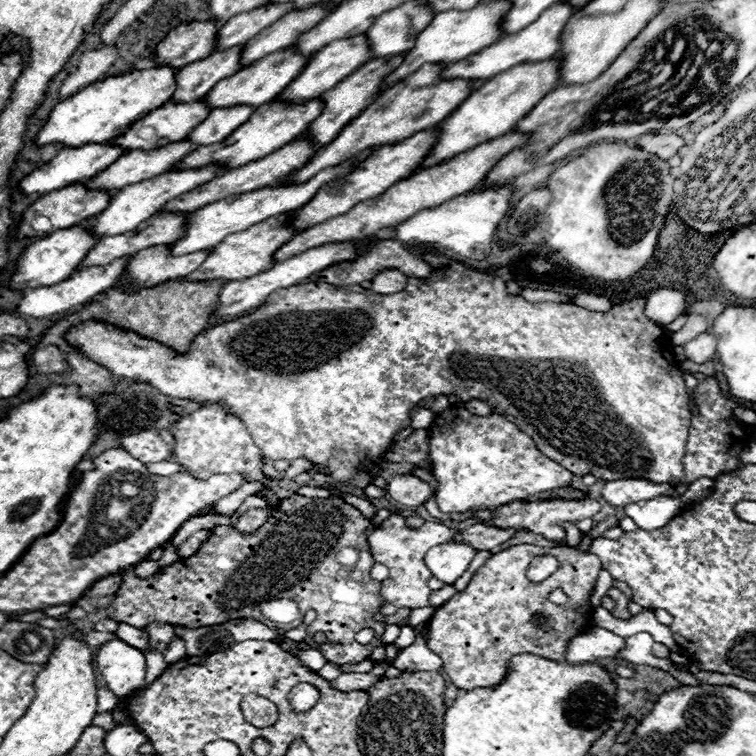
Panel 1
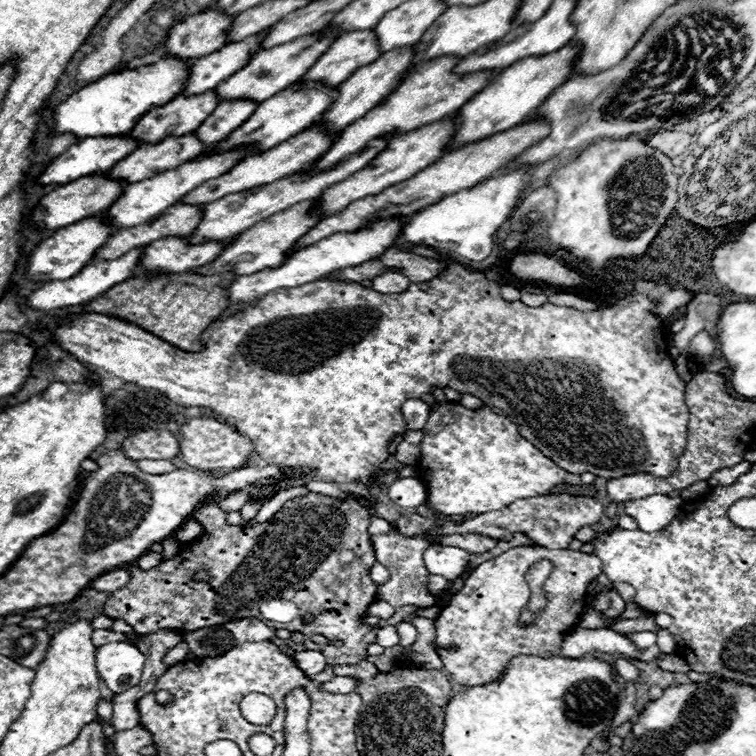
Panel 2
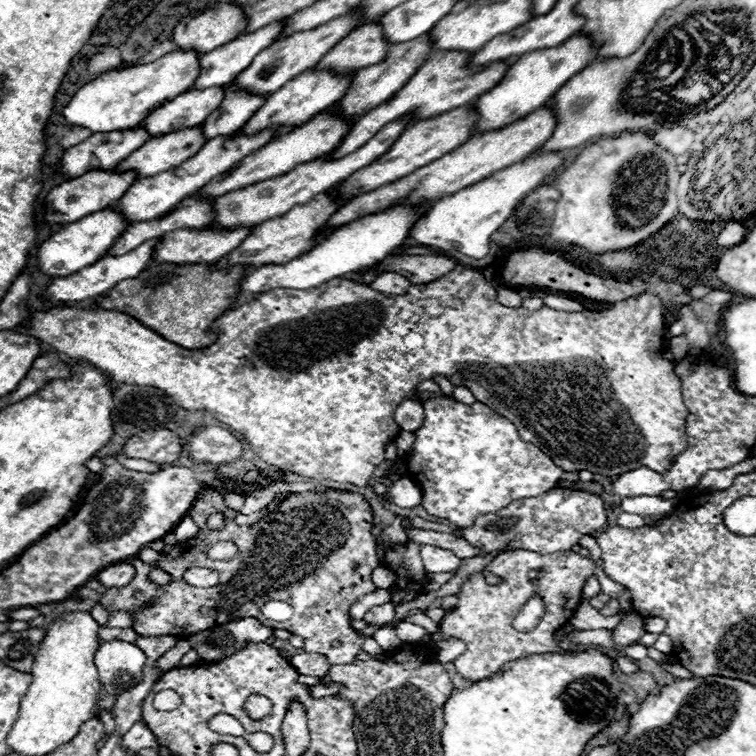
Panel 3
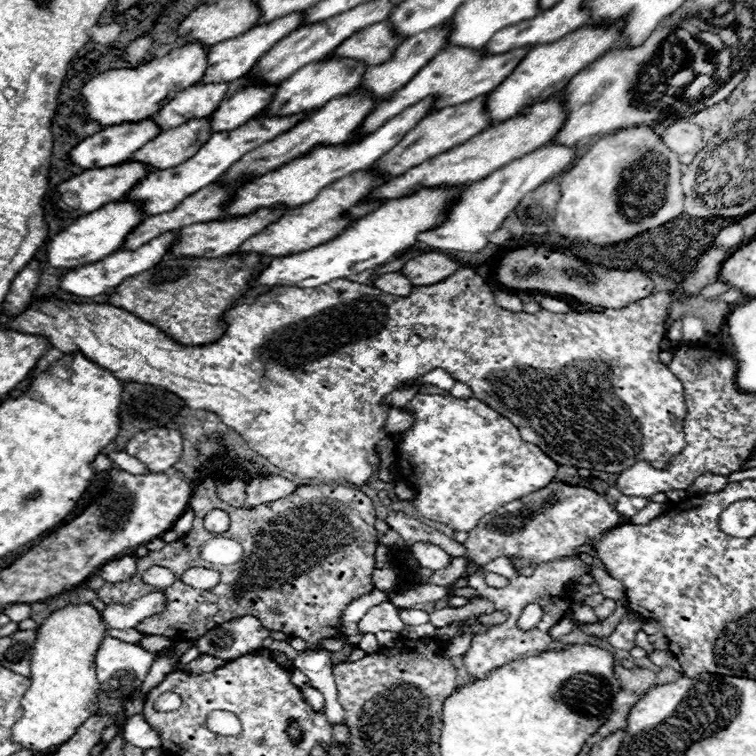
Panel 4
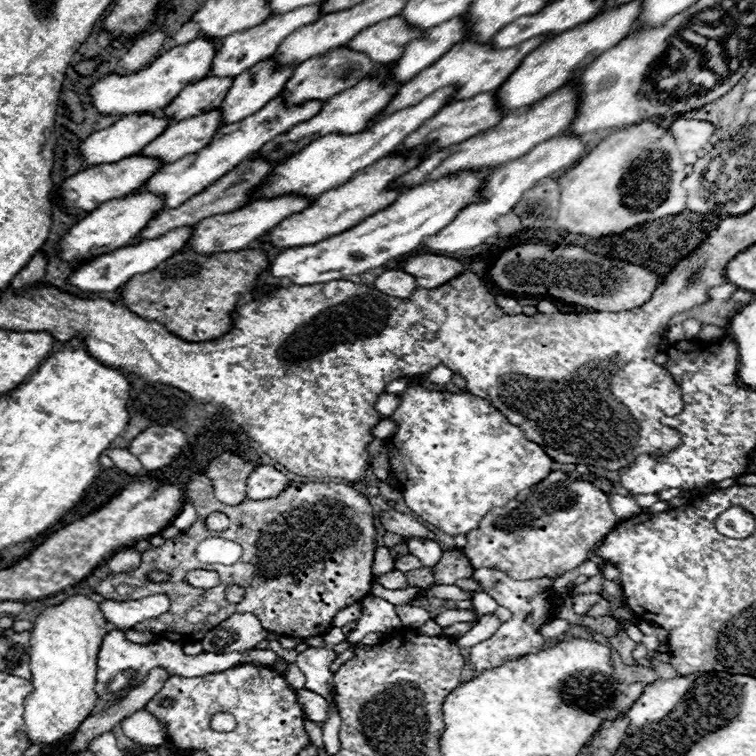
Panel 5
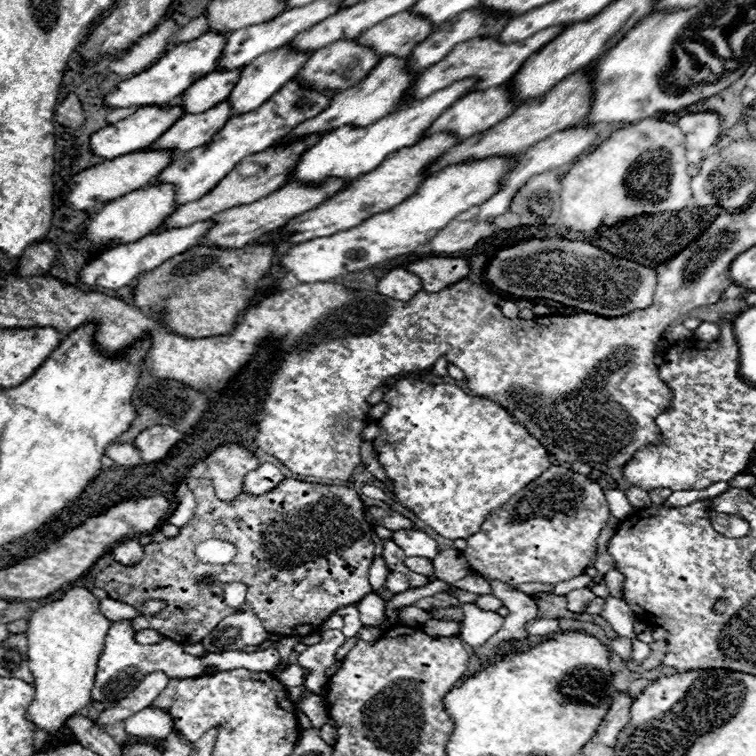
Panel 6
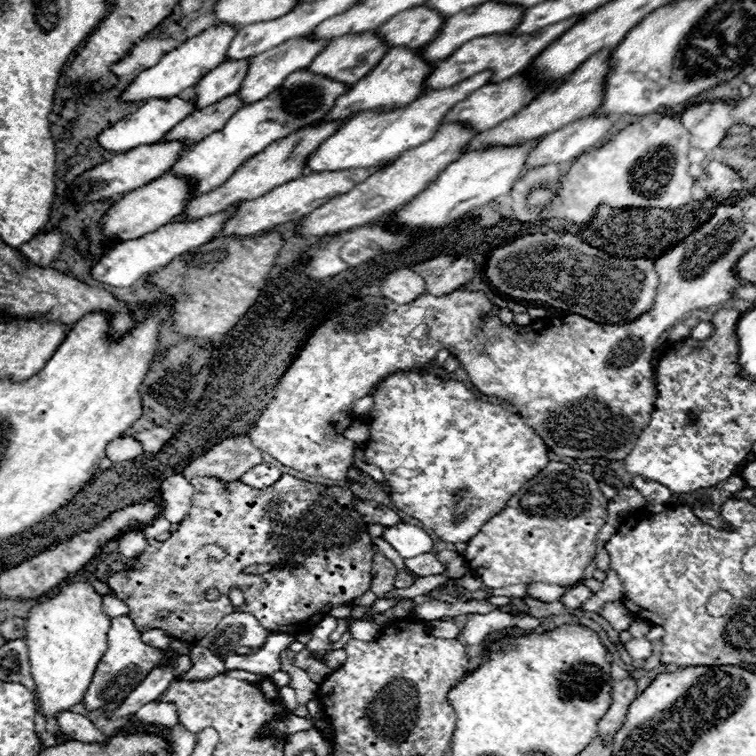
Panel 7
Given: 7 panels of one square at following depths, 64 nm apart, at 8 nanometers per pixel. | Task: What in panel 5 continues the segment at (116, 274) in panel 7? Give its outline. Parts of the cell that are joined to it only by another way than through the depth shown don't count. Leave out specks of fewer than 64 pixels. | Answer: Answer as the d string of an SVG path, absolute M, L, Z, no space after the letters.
M190 228L186 230L172 230L170 234L162 234L162 238L154 238L154 242L142 242L142 246L126 246L118 248L110 254L104 254L102 258L96 258L94 262L86 262L74 270L74 274L68 276L68 284L78 288L80 292L112 292L124 286L132 276L150 272L160 262L168 260L176 252L180 252L186 246L186 240L190 238Z

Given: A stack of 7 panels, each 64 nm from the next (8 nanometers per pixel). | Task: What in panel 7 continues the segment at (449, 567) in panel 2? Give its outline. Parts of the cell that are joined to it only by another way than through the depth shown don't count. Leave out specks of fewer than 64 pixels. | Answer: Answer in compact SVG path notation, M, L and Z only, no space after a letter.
M402 522L394 528L386 528L382 538L386 542L390 542L400 552L402 558L414 558L418 554L426 554L434 546L432 538L422 528L416 528L406 522Z

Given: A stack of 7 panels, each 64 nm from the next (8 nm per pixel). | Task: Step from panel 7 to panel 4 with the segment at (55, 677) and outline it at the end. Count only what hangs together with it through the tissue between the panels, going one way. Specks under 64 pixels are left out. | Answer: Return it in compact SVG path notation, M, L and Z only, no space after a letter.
M68 604L52 612L38 628L38 638L32 652L30 688L22 698L22 718L12 728L12 742L26 750L48 752L68 742L80 724L98 712L98 678L94 656L104 640L106 624L90 604Z

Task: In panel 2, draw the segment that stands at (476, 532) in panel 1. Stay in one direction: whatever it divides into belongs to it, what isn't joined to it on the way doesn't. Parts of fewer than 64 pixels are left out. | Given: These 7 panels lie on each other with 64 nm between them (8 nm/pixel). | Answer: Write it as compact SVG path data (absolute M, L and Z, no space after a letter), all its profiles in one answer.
M452 534L446 538L440 538L440 544L444 546L458 546L462 550L470 550L472 554L482 554L492 550L498 540L492 540L488 536L480 536L480 534Z

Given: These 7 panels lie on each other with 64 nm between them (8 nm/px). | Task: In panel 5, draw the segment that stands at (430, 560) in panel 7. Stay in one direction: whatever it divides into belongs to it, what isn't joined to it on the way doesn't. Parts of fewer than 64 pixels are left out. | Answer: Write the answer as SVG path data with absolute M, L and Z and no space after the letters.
M408 554L408 556L402 556L402 558L398 558L394 568L402 570L402 572L406 574L408 570L418 570L418 568L422 568L422 562L418 562L418 560L416 560L412 554Z

